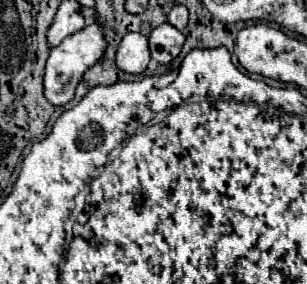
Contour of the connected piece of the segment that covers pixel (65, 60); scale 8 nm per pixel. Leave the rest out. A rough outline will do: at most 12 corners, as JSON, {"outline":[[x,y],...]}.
{"outline":[[89,23],[53,47],[45,99],[69,103],[103,57],[103,27]]}

